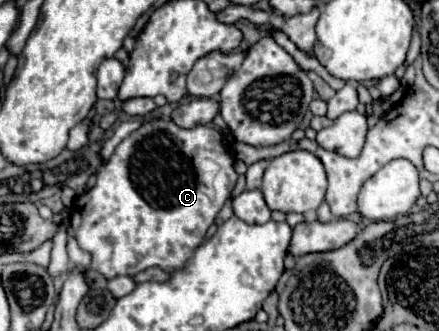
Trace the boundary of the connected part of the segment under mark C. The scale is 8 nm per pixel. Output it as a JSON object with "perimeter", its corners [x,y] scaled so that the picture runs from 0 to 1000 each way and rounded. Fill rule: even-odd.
{"perimeter":[[[342,363],[282,417],[255,477],[223,514],[223,550],[210,574],[173,598],[159,677],[173,695],[173,725],[187,755],[210,767],[214,816],[241,840],[273,828],[305,834],[333,810],[360,804],[378,822],[415,816],[442,755],[460,737],[469,695],[487,677],[492,647],[538,562],[533,471],[506,435],[506,411],[483,381],[446,381],[433,393],[405,387],[387,363]],[[246,719],[260,731],[251,737]]]}

